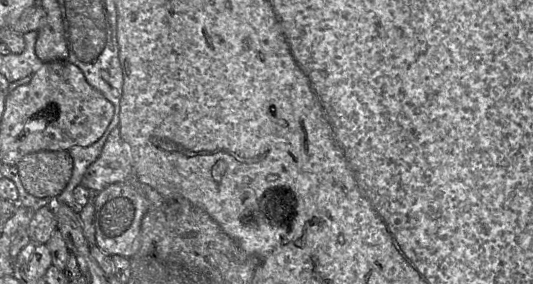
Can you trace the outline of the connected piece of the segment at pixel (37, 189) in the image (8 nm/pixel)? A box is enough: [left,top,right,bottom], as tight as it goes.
[16,150,73,198]

